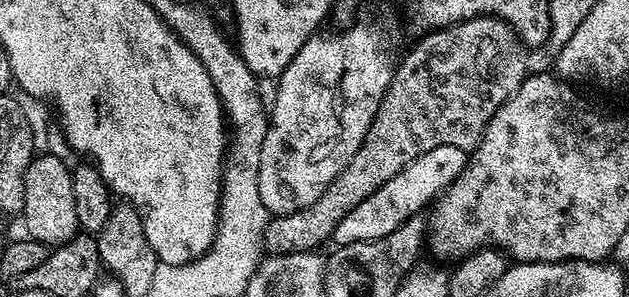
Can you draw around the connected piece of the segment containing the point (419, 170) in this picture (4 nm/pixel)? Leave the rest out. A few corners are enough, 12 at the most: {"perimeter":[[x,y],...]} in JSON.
{"perimeter":[[434,145],[350,209],[344,247],[401,227],[466,164]]}

